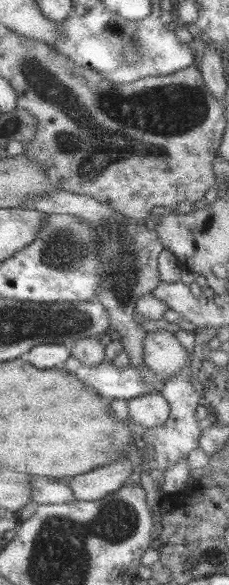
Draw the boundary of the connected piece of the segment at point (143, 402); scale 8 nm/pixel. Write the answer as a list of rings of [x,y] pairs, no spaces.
[[[161,394],[137,395],[136,398],[128,399],[126,405],[128,408],[127,415],[129,414],[129,417],[131,417],[129,423],[139,423],[143,428],[151,428],[161,425],[168,418],[170,412],[167,400],[165,400]]]

